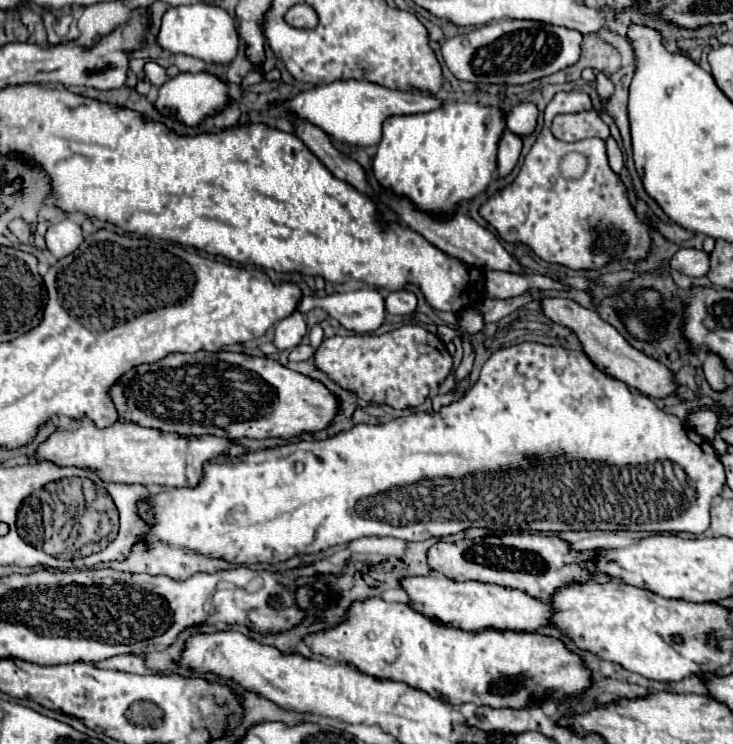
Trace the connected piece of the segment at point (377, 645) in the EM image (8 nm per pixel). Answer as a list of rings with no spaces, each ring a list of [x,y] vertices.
[[[382,598],[356,602],[344,624],[324,634],[308,636],[306,644],[314,654],[330,660],[348,660],[362,674],[406,682],[452,706],[472,702],[488,708],[522,710],[530,702],[544,700],[572,704],[594,684],[592,670],[586,662],[558,638],[492,628],[466,632],[442,626],[406,604],[392,604]]]

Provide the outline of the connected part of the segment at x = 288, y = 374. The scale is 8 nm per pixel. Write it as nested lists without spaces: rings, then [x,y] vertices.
[[[196,352],[196,354],[170,354],[154,364],[140,364],[136,368],[132,368],[130,372],[126,372],[112,388],[112,402],[120,414],[120,418],[124,420],[130,420],[134,424],[140,424],[140,426],[146,426],[146,428],[158,428],[162,432],[176,432],[176,434],[182,434],[182,436],[202,436],[202,434],[214,434],[214,436],[222,436],[222,438],[230,438],[230,440],[236,440],[236,438],[270,438],[270,436],[276,436],[276,438],[296,438],[296,436],[302,436],[302,434],[316,434],[316,432],[322,432],[324,428],[328,428],[340,408],[340,402],[338,402],[338,396],[334,392],[330,392],[320,380],[314,380],[310,376],[304,376],[300,372],[294,372],[282,364],[278,364],[276,360],[272,358],[256,358],[256,356],[248,356],[248,354],[238,354],[238,352]]]

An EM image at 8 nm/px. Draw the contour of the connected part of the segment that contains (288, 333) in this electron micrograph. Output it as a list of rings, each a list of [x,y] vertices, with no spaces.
[[[296,310],[288,318],[278,322],[274,332],[274,346],[278,350],[292,350],[298,344],[302,344],[304,336],[306,336],[306,322],[302,314]]]

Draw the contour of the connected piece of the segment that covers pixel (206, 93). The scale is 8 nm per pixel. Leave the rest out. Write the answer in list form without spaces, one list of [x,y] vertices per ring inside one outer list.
[[[198,72],[198,74],[178,74],[174,78],[170,78],[160,90],[158,90],[158,100],[156,100],[156,108],[160,112],[166,110],[176,110],[178,120],[186,126],[196,126],[198,122],[202,122],[204,116],[212,116],[218,110],[222,110],[222,106],[226,106],[228,102],[228,86],[216,78],[214,74],[206,74],[206,72]]]

